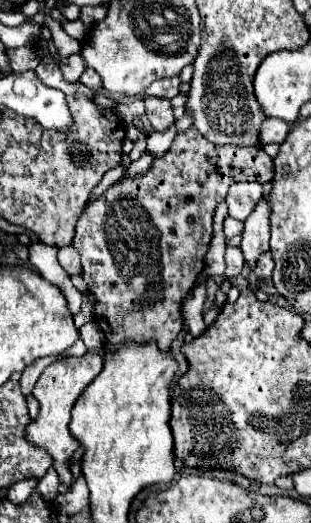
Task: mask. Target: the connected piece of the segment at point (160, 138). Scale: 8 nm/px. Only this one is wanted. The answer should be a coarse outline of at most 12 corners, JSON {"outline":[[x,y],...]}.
{"outline":[[178,130],[148,134],[146,152],[160,156],[168,150]]}

